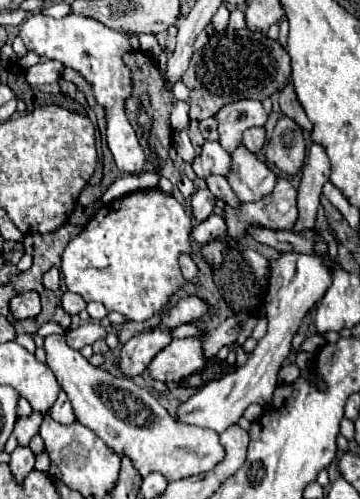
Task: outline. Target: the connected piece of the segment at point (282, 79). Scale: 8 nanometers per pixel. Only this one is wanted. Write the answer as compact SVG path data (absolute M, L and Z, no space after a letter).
M224 29L216 33L216 45L206 45L194 53L182 83L190 89L190 119L202 121L214 117L224 105L242 99L266 99L284 89L290 79L290 57L278 41L254 31Z

